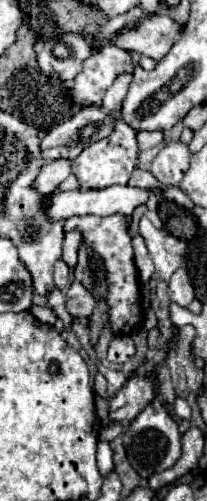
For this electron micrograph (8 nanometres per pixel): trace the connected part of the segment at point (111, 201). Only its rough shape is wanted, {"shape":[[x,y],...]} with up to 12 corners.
{"shape":[[151,190],[53,192],[51,220],[131,214]]}

